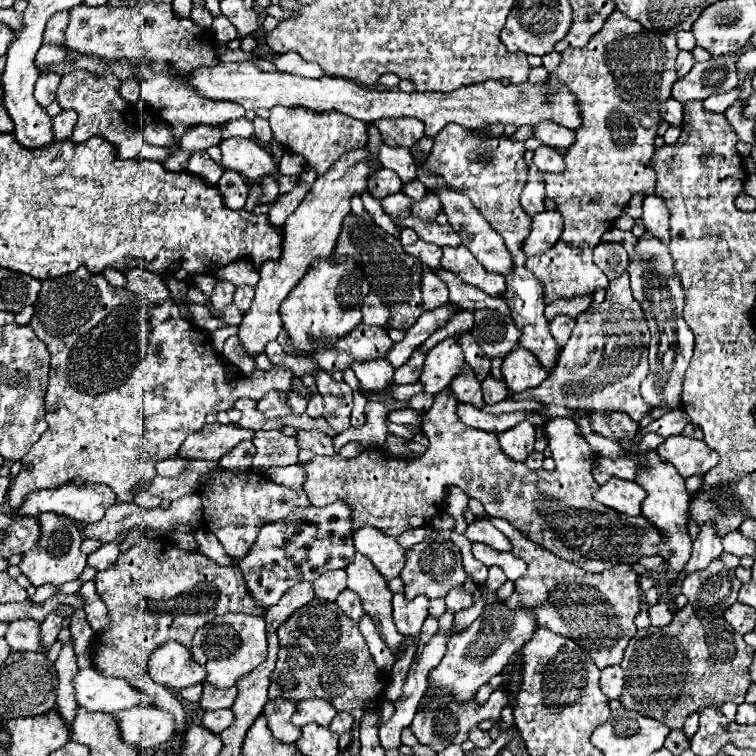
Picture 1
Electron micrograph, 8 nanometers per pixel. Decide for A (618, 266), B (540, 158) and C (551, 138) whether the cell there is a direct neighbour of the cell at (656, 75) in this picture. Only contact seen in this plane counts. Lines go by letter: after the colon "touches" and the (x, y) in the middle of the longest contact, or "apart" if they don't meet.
A: touches (596, 264)
B: touches (561, 170)
C: touches (571, 141)

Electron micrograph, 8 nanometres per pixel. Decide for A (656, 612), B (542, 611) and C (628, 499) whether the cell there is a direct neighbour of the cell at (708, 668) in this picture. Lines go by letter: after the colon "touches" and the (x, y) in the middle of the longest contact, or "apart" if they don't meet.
A: touches (665, 624)
B: touches (626, 647)
C: apart

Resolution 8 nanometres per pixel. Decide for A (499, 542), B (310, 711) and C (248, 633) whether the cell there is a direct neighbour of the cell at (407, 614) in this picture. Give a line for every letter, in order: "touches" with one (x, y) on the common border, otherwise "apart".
A: apart
B: apart
C: apart

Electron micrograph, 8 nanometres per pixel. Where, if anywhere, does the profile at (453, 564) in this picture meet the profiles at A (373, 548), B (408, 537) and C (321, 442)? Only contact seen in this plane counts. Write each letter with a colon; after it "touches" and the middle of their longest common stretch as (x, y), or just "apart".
A: touches (404, 562)
B: touches (415, 544)
C: apart

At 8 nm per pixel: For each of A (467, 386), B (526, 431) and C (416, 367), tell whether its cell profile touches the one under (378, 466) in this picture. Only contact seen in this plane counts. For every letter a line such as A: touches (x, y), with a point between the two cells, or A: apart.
A: touches (454, 395)
B: touches (506, 454)
C: apart

